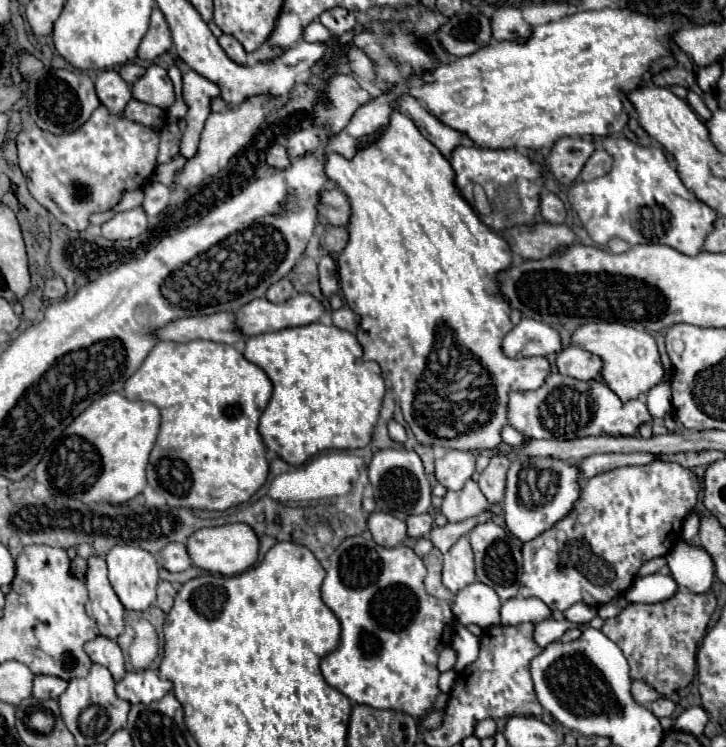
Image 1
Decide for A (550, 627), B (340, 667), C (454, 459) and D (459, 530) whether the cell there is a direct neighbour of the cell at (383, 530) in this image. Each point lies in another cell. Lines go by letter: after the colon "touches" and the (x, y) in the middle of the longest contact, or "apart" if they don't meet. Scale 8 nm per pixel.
A: apart
B: touches (382, 545)
C: apart
D: apart

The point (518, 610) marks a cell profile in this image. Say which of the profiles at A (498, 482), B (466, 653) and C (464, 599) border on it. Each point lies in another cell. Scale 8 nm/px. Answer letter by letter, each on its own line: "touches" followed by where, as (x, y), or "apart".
A: apart
B: apart
C: touches (499, 612)

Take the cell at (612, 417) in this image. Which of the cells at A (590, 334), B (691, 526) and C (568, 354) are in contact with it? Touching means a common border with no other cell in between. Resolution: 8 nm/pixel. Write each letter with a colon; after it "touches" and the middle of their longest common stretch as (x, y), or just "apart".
A: touches (616, 393)
B: apart
C: touches (575, 377)

